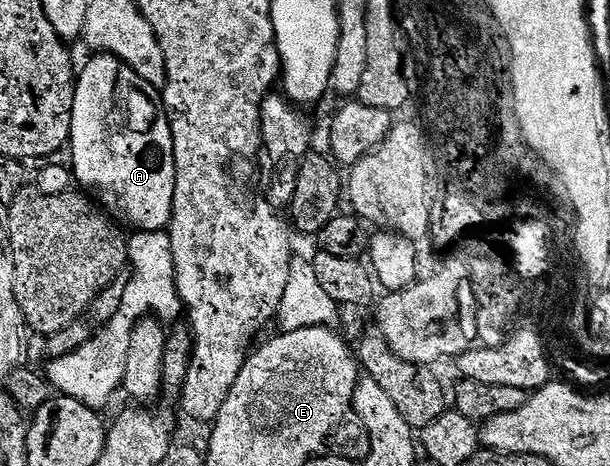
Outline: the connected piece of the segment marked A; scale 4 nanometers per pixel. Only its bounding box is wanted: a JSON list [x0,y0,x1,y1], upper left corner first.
[71,54,176,232]

